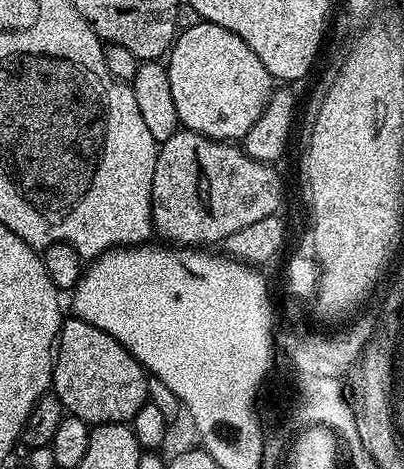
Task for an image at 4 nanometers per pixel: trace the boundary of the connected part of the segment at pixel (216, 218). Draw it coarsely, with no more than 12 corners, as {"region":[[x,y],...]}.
{"region":[[185,130],[161,141],[150,222],[214,246],[275,215],[274,164]]}

